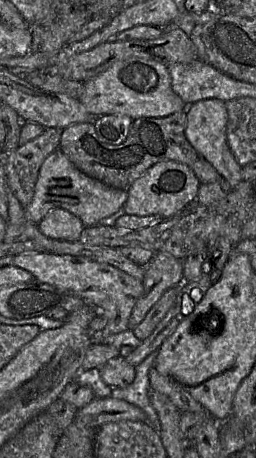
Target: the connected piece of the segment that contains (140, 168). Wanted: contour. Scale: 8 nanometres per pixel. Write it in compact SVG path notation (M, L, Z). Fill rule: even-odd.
M177 112L167 117L143 117L132 120L126 140L115 146L102 145L93 122L76 123L63 129L59 144L63 154L87 176L105 185L128 191L136 179L154 164L172 160L187 165L201 184L222 179L215 168L189 143L185 136L186 113Z

